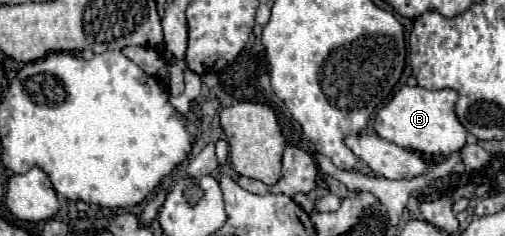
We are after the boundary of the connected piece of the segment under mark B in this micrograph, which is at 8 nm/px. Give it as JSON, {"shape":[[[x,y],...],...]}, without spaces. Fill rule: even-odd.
{"shape":[[[401,87],[395,97],[373,115],[373,129],[375,133],[391,141],[407,151],[417,151],[423,155],[443,155],[449,157],[457,153],[467,139],[467,131],[455,117],[455,101],[457,93],[453,89],[443,91],[429,91],[423,87]]]}

